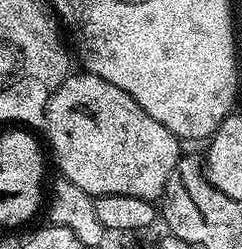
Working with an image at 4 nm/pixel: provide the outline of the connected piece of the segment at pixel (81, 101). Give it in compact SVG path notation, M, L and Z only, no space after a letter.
M67 82L60 83L45 107L44 130L58 163L59 174L94 197L118 195L159 200L182 157L181 140L150 117L125 90L68 91L68 86Z

